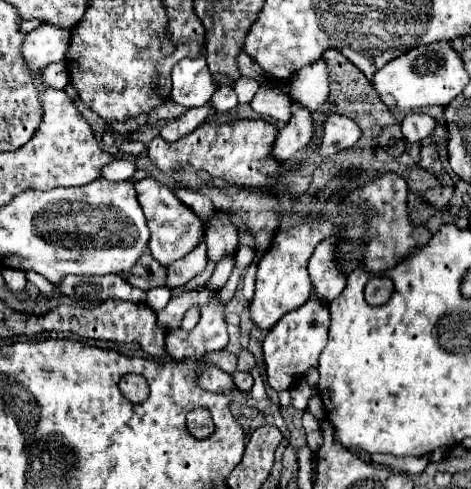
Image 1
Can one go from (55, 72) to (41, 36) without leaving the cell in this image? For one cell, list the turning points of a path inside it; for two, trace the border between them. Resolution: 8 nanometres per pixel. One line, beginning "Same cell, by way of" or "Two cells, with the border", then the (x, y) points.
Two cells, with the border (42, 84), (43, 79), (41, 78), (41, 70), (44, 70), (45, 66), (48, 66), (50, 63), (53, 62), (65, 62)

